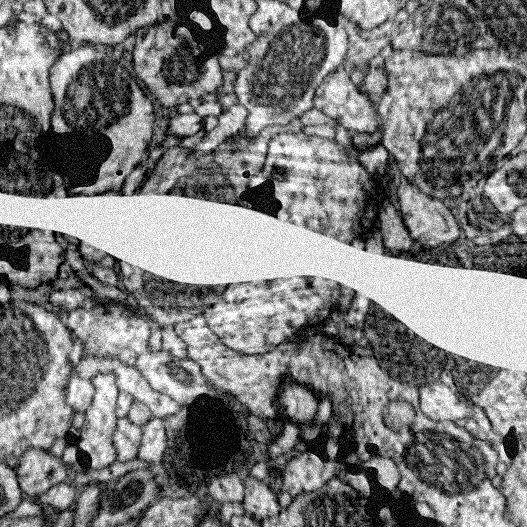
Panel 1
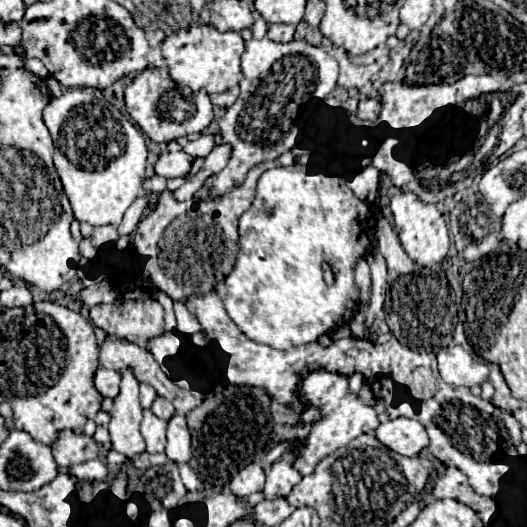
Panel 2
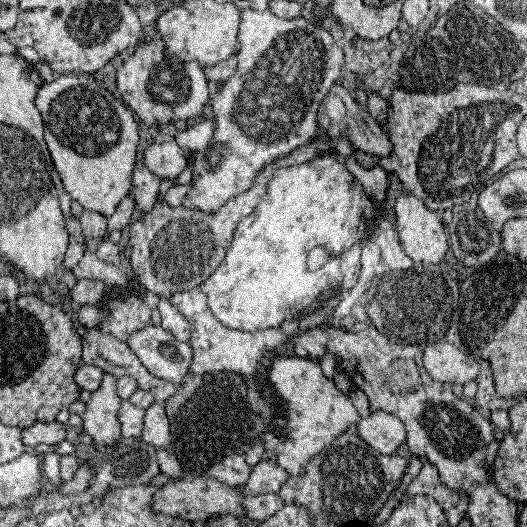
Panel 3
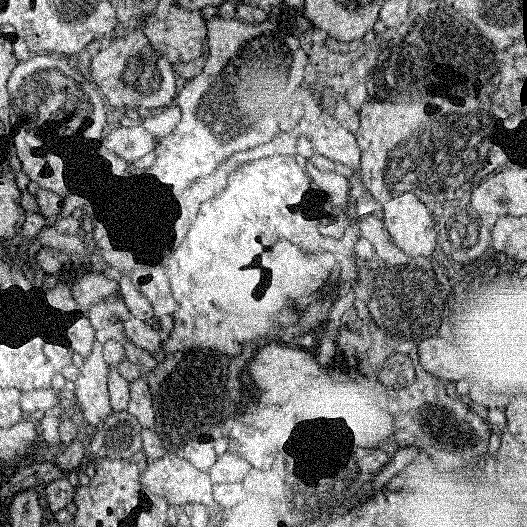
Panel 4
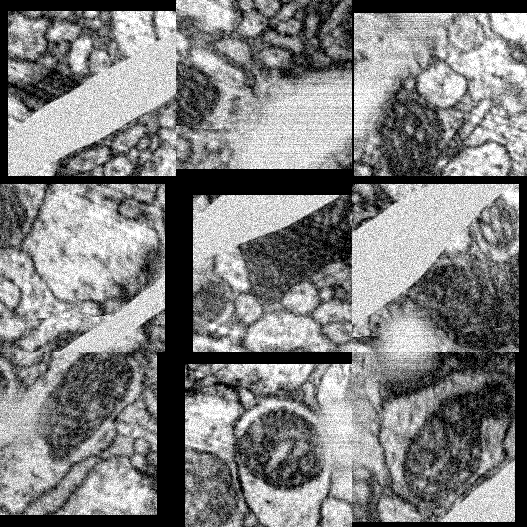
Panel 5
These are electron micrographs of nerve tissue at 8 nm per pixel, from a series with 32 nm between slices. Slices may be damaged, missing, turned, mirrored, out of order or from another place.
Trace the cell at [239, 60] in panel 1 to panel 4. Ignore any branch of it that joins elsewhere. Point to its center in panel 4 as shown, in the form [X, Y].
[186, 71]

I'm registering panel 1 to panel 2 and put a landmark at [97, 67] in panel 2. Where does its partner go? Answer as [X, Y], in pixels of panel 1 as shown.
[110, 23]

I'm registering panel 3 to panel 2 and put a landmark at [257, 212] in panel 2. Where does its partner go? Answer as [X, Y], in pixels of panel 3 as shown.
[259, 213]

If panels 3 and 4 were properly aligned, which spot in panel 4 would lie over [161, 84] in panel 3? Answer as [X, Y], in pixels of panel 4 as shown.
[134, 77]

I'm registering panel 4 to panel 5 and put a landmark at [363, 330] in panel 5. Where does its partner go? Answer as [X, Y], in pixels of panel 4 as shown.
[334, 333]

